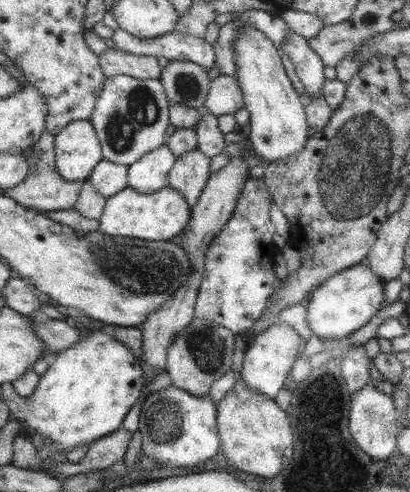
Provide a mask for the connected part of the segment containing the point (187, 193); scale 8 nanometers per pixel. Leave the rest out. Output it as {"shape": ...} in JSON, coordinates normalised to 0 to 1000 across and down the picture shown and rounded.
{"shape":[[[476,299],[429,317],[427,325],[410,352],[407,380],[441,392],[466,421],[478,415],[512,358],[512,319]]]}

